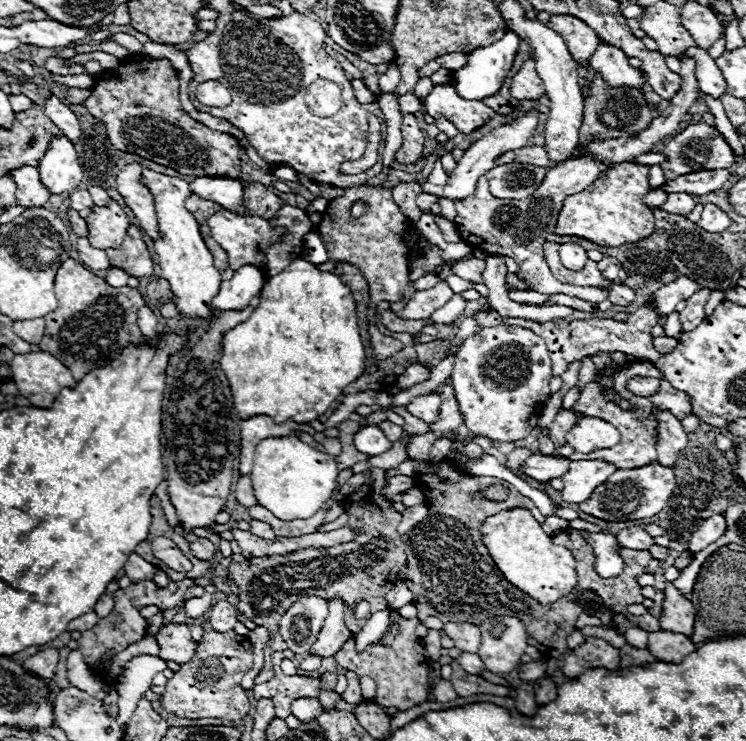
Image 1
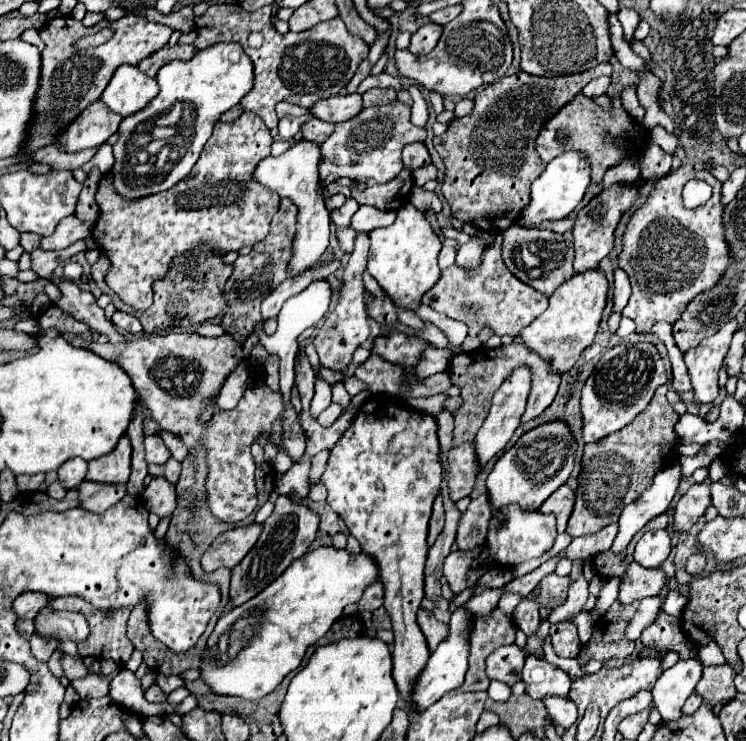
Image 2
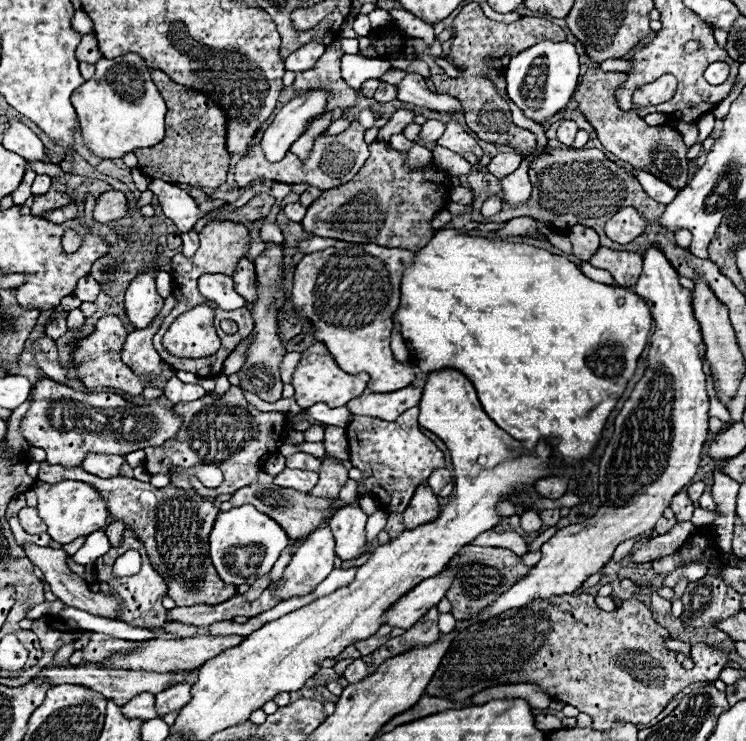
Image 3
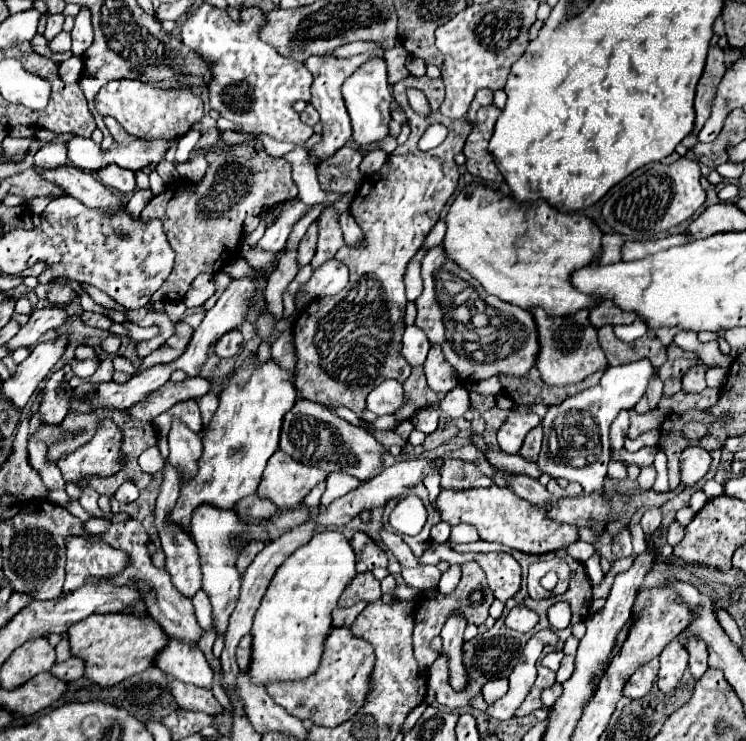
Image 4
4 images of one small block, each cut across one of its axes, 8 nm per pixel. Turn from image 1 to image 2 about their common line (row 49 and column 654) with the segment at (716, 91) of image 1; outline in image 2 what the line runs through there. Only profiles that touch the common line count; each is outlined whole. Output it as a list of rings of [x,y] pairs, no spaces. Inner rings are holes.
[[[686,658],[678,660],[672,668],[662,672],[652,690],[652,696],[656,710],[662,714],[666,722],[682,718],[682,706],[700,682],[702,670],[704,664],[698,658]]]

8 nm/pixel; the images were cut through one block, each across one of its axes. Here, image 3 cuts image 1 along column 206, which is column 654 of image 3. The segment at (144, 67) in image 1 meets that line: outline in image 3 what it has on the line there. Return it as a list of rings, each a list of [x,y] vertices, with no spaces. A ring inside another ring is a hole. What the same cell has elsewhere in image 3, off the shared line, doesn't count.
[[[600,68],[588,70],[574,92],[578,108],[594,126],[598,140],[608,152],[616,154],[620,160],[632,166],[642,166],[642,170],[650,170],[650,174],[654,174],[656,178],[662,178],[662,182],[682,190],[688,182],[688,160],[686,160],[688,148],[684,146],[680,132],[668,126],[652,128],[644,122],[644,118],[636,116],[634,110],[628,110],[628,112],[618,110],[614,92],[624,80],[626,80],[624,72],[602,72]]]

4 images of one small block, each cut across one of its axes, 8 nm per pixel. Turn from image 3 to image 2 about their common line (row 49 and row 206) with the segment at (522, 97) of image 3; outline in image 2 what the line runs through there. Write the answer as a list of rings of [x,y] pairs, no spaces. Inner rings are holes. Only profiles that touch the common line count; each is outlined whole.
[[[568,150],[556,156],[554,160],[546,164],[546,170],[542,172],[542,176],[534,180],[530,206],[526,206],[518,224],[526,226],[526,224],[538,224],[542,220],[566,218],[576,208],[576,204],[582,200],[588,184],[590,184],[590,160],[586,158],[586,154],[578,150]]]

